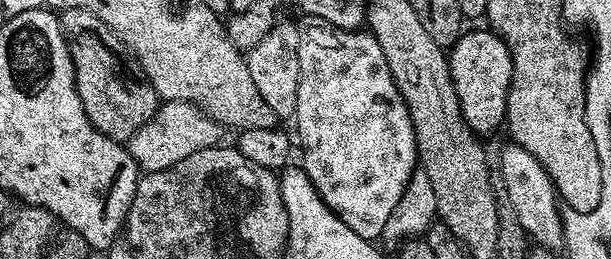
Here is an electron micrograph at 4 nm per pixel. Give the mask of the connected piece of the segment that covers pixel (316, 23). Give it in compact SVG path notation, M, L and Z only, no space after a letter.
M316 16L302 19L297 24L299 81L293 123L303 143L303 173L353 234L378 241L417 167L409 110L370 31L338 28Z

